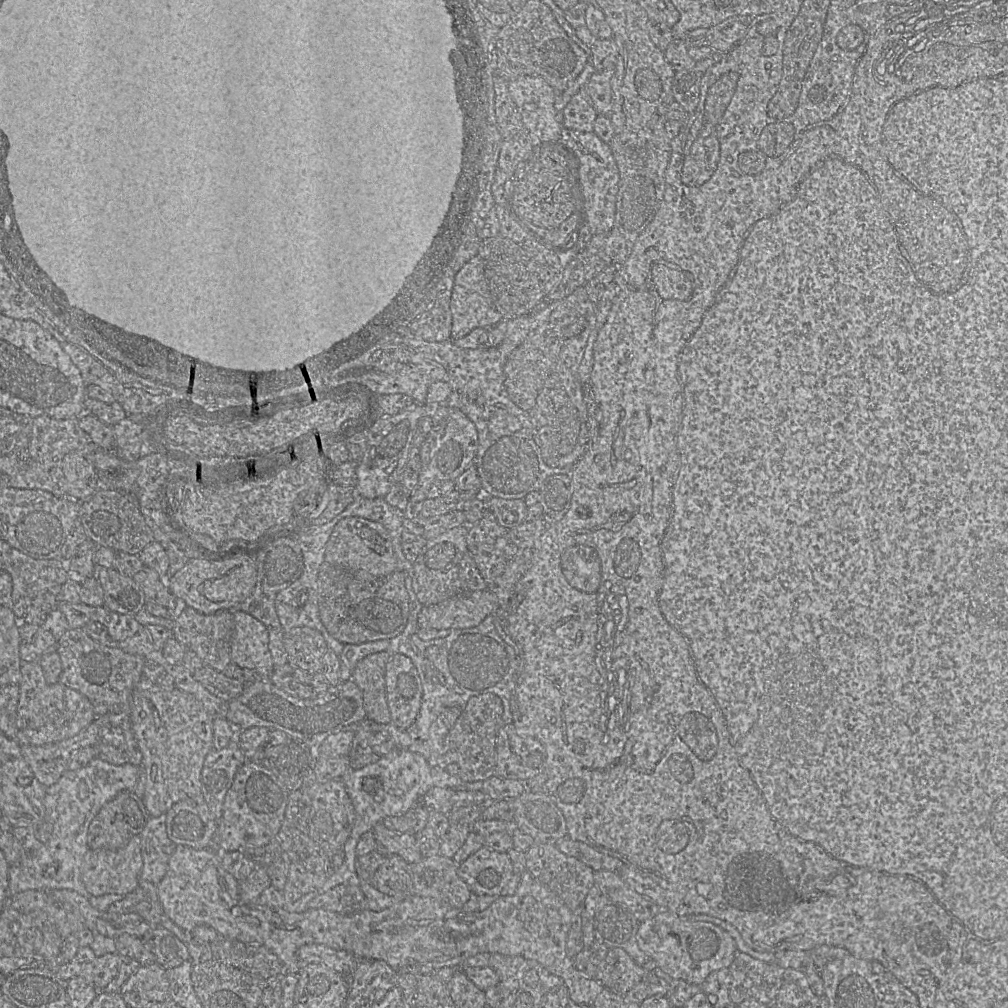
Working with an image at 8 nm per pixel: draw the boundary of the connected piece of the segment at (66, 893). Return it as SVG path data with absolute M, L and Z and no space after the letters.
M59 889L46 892L56 900L77 909L85 920L85 927L113 939L121 934L142 938L150 929L157 927L136 913L116 914L99 911L87 898L73 890Z

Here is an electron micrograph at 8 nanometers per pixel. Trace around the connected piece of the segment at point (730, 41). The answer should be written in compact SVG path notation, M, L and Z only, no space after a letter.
M730 17L710 28L692 30L683 38L688 48L710 47L715 53L726 53L745 36L747 28L738 17Z

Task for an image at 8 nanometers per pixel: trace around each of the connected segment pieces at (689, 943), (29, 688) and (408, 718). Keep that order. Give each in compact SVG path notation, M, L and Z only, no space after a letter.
M660 910L653 918L641 922L636 940L639 948L652 957L663 972L673 979L682 979L699 986L711 972L729 968L738 953L734 939L721 927L679 917L669 910Z
M38 661L22 662L17 707L16 741L34 746L51 744L78 734L96 718L90 700L61 682L48 684Z
M393 654L386 665L385 692L391 723L407 729L417 718L422 701L422 684L410 658Z

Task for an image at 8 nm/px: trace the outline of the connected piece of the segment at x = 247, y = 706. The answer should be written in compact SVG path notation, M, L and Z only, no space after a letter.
M258 679L227 703L225 718L241 729L266 727L280 730L311 748L317 747L328 735L348 725L358 725L366 719L363 696L359 687L351 680L330 686L326 692L309 699L298 699L285 693L272 682Z

